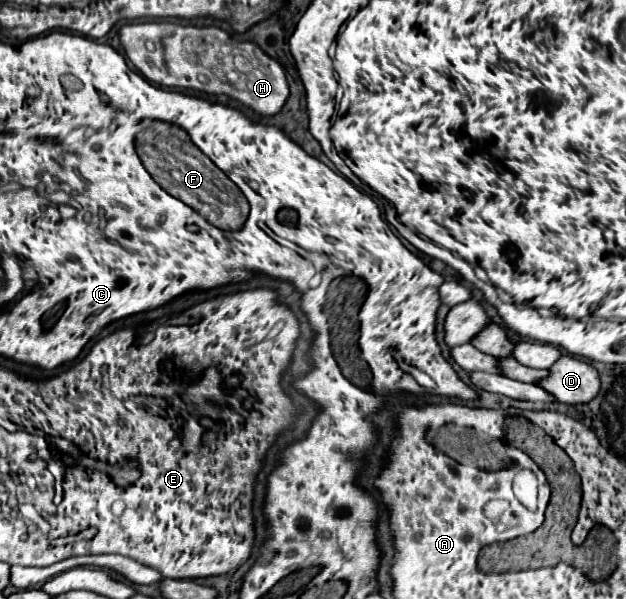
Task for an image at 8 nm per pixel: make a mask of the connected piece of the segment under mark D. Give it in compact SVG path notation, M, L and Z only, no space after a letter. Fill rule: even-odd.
M562 356L552 368L550 376L540 382L544 390L566 404L588 404L600 392L600 376L592 364Z

